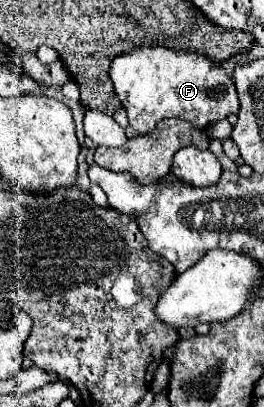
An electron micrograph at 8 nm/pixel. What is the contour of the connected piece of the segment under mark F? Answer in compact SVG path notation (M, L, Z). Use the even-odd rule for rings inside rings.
M138 47L112 59L110 79L114 91L128 113L136 133L150 133L166 117L180 117L194 127L206 129L212 123L238 113L240 103L234 81L224 69L202 55L174 51L166 47Z

